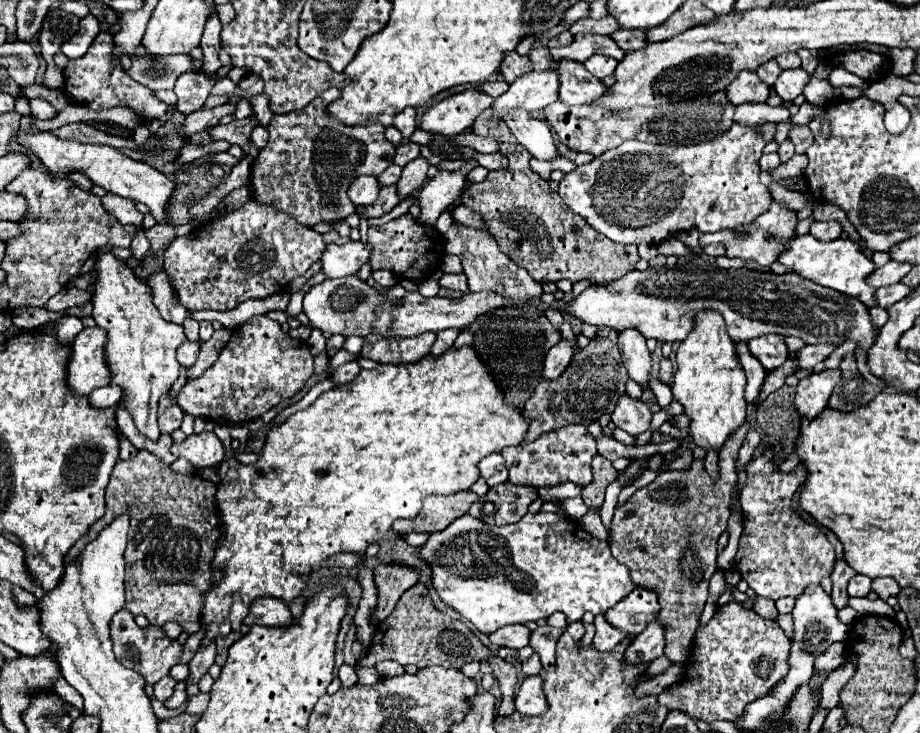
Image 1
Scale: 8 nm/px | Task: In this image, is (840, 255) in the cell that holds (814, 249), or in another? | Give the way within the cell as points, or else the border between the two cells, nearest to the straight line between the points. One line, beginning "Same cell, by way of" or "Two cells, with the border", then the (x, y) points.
Same cell, by way of (823, 246), (839, 263)

